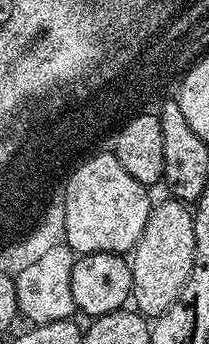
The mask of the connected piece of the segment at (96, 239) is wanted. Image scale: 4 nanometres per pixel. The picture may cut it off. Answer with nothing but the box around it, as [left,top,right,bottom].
[63,151,154,256]

